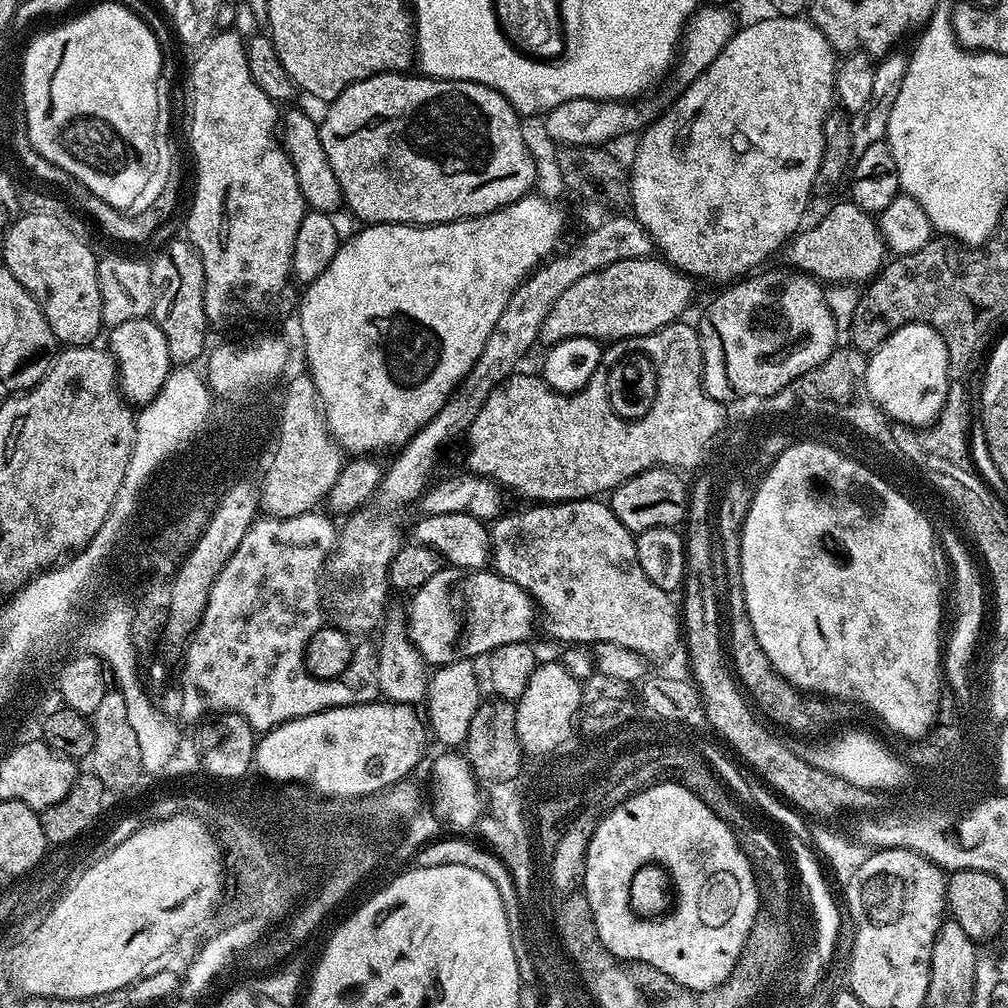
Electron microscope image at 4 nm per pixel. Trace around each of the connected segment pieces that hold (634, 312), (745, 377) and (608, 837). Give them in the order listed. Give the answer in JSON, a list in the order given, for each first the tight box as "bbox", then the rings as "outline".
[{"bbox":[539,258,696,346],"outline":[[[645,258],[643,260],[623,260],[614,262],[597,272],[586,274],[586,278],[578,278],[570,290],[564,291],[558,297],[558,302],[550,306],[550,314],[546,314],[546,322],[540,327],[539,343],[551,346],[569,340],[570,338],[590,338],[601,342],[615,342],[617,340],[632,340],[638,336],[648,336],[657,332],[668,324],[675,324],[680,316],[692,304],[692,295],[696,288],[693,277],[687,272],[673,268],[663,258]]]},{"bbox":[707,274,838,397],"outline":[[[762,274],[750,276],[737,281],[707,304],[712,307],[710,316],[718,326],[728,358],[728,372],[732,386],[742,392],[744,397],[766,397],[788,387],[807,371],[814,370],[826,361],[833,349],[837,347],[838,329],[835,319],[827,306],[825,289],[817,281],[803,274]]]},{"bbox":[583,786,752,988],"outline":[[[651,786],[639,794],[633,794],[625,808],[615,808],[612,816],[598,825],[596,841],[590,844],[589,853],[585,855],[587,861],[588,880],[583,884],[583,892],[593,912],[594,922],[597,924],[597,934],[606,950],[617,958],[638,958],[652,961],[666,974],[676,976],[680,982],[693,984],[696,988],[704,988],[707,984],[717,983],[724,977],[724,971],[732,968],[734,953],[740,948],[742,930],[748,928],[752,899],[750,898],[750,877],[748,870],[751,863],[743,853],[736,840],[736,833],[722,818],[716,817],[692,792],[683,786]]]}]

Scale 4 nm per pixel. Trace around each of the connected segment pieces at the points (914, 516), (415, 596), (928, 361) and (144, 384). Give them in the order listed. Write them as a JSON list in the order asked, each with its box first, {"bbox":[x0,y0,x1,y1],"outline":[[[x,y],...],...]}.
[{"bbox":[738,448,946,738],"outline":[[[792,448],[788,452],[788,456],[778,458],[774,462],[774,467],[770,471],[765,472],[768,480],[764,480],[762,485],[755,486],[755,492],[749,502],[749,510],[745,516],[744,524],[741,526],[740,542],[741,542],[741,558],[738,561],[740,574],[738,573],[738,583],[744,590],[746,596],[746,610],[750,618],[750,626],[754,626],[754,634],[758,638],[758,646],[762,646],[762,650],[766,650],[766,658],[770,658],[770,662],[777,670],[780,676],[796,687],[796,689],[806,692],[815,692],[826,696],[835,696],[837,700],[853,700],[859,704],[866,704],[872,709],[877,717],[884,719],[884,724],[892,732],[897,732],[900,736],[916,736],[923,738],[932,731],[937,723],[936,711],[940,708],[940,684],[942,686],[942,632],[940,636],[940,615],[945,615],[946,608],[940,605],[940,580],[936,577],[936,552],[938,556],[938,540],[932,537],[932,529],[934,524],[927,516],[920,516],[918,512],[912,512],[912,508],[908,508],[908,504],[904,504],[904,500],[900,500],[900,496],[896,496],[896,492],[888,492],[888,488],[884,488],[884,484],[880,484],[880,480],[872,480],[872,476],[868,476],[868,472],[864,472],[864,468],[856,468],[856,464],[848,464],[848,460],[840,460],[840,456],[836,456],[836,452],[828,452],[828,448]]]},{"bbox":[406,567,538,666],"outline":[[[441,567],[430,582],[411,593],[408,604],[408,620],[406,631],[412,645],[420,651],[420,655],[432,666],[456,663],[459,660],[475,661],[483,658],[498,646],[506,646],[510,642],[525,642],[532,632],[532,623],[537,623],[538,612],[532,603],[532,597],[510,582],[499,576],[495,570],[469,570],[467,568]]]},{"bbox":[866,324,950,425],"outline":[[[904,324],[867,357],[866,390],[889,421],[931,425],[946,402],[950,377],[946,342],[928,324]]]},{"bbox":[107,318,174,406],"outline":[[[134,318],[130,322],[122,322],[122,326],[114,326],[107,334],[107,347],[116,362],[118,383],[125,400],[136,406],[150,403],[174,367],[166,346],[166,334],[162,334],[156,321],[151,318]]]}]

